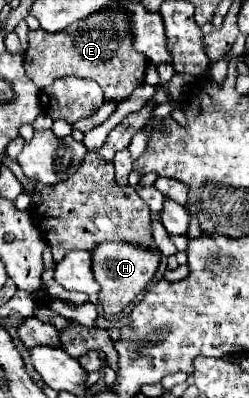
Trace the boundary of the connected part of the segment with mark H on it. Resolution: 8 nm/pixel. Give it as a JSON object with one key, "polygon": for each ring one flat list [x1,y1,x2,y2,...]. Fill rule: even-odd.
{"polygon":[[114,241,100,243,92,251,92,259,94,259,94,277,100,283,98,301,102,303,106,315,118,315,128,305,132,305,134,299,154,279,154,273,160,263,158,255,150,255,150,251,142,251,142,247,132,247,132,243,114,243]]}

